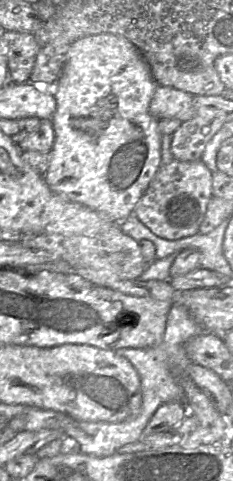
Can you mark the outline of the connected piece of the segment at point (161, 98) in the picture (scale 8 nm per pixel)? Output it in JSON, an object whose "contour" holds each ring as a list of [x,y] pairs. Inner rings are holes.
{"contour":[[[157,85],[149,104],[149,113],[156,119],[191,119],[195,113],[193,95],[169,86]]]}

